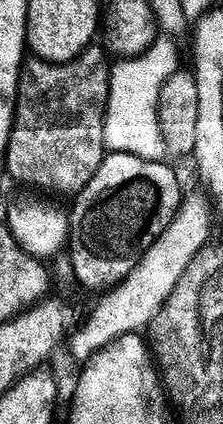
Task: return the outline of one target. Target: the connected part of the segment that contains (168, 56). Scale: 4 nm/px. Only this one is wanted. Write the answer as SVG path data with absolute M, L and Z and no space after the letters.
M157 39L145 53L117 61L118 64L111 67L111 92L104 129L105 147L111 153L136 155L148 162L165 161L168 153L159 117L161 90L180 70L178 50L172 45L167 39Z

